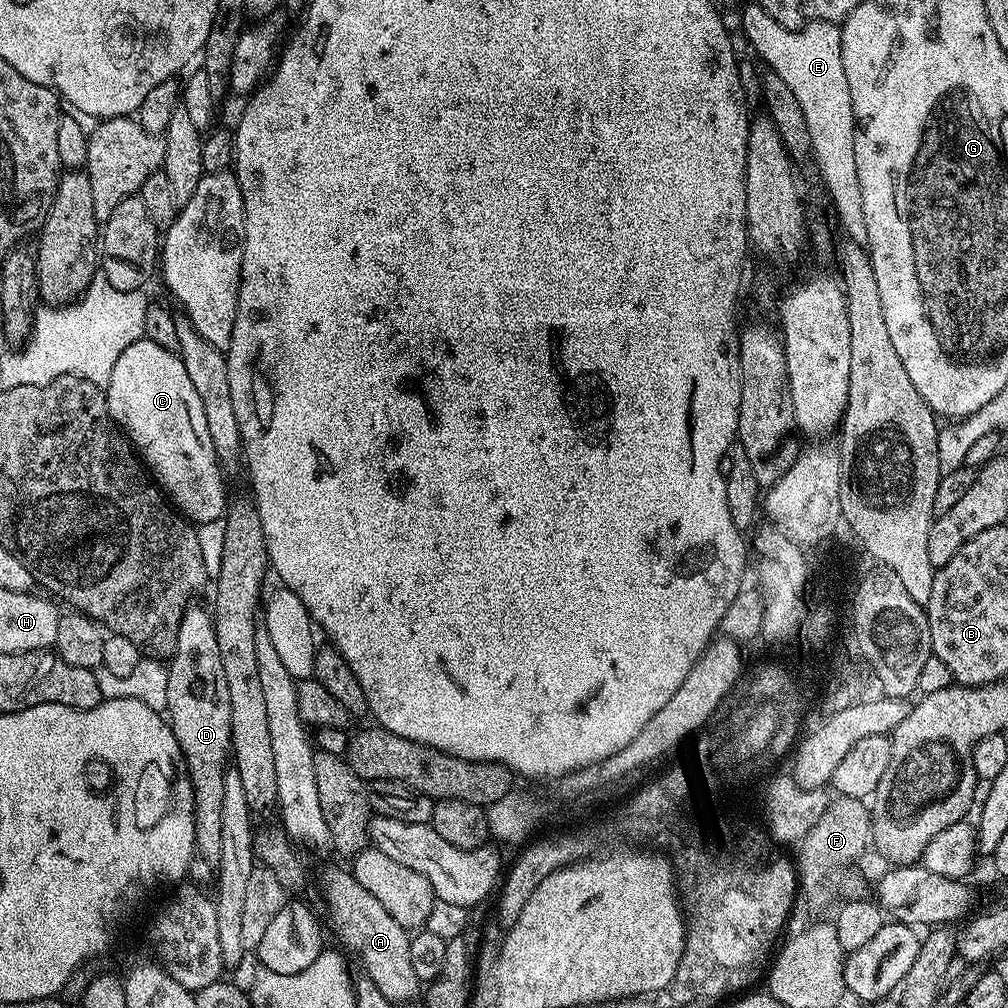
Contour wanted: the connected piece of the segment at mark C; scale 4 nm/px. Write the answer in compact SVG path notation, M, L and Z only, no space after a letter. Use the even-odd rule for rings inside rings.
M135 340L130 346L126 346L126 350L122 350L122 358L114 362L106 395L108 412L112 419L130 441L139 459L154 477L155 483L166 493L167 499L193 525L199 526L221 519L226 512L224 480L220 477L222 468L216 458L214 442L210 442L210 430L206 414L202 414L202 402L198 399L198 393L194 390L189 376L186 375L186 366L181 362L179 355L149 340Z

